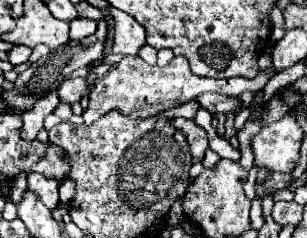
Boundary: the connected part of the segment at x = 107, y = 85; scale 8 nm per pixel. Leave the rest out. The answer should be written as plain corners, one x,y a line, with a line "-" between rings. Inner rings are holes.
125,56
113,70
107,72
107,76
99,78
89,94
89,108
83,112
83,120
85,124
93,124
95,120
99,120
103,114
117,110
121,114
131,114
133,110
145,106
145,118
155,116
159,112
165,112
169,108
181,106
193,98
197,98
199,94
205,92
217,92
217,94
225,94
225,96
239,96
243,92
259,92
265,88
265,84
269,82
271,76
275,76
275,68
267,68
267,70
259,70
259,74
255,78
223,78
223,80
215,80
215,78
199,78
189,70
189,64
183,56
175,56
167,66
149,66
145,60
139,60
139,56

